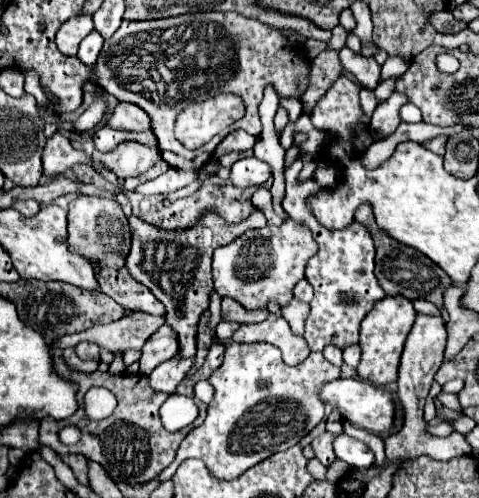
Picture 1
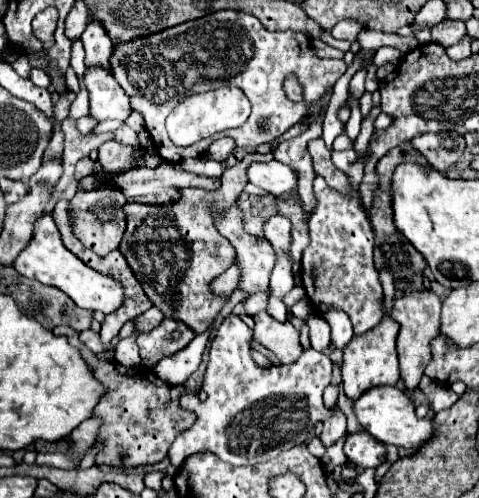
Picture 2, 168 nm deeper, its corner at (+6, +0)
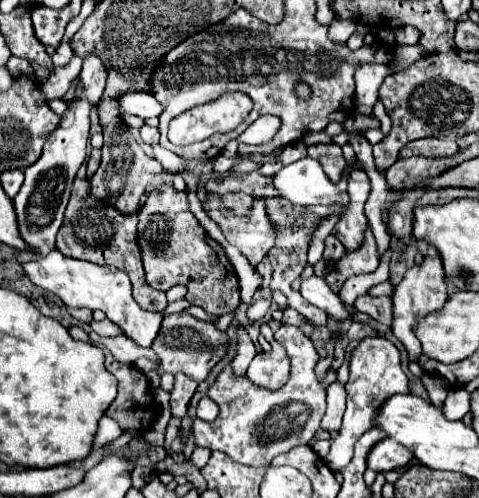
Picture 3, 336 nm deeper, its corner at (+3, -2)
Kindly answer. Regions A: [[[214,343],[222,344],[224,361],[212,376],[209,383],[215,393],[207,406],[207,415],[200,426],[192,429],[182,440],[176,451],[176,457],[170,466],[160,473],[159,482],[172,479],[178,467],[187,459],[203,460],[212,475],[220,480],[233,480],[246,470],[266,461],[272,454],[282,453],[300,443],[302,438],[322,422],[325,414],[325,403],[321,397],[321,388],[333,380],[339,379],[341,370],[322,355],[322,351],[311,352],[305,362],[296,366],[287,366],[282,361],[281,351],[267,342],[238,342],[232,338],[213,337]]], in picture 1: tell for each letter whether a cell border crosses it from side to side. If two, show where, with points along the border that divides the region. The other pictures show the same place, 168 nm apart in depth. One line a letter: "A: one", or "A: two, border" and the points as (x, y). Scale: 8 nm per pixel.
A: one

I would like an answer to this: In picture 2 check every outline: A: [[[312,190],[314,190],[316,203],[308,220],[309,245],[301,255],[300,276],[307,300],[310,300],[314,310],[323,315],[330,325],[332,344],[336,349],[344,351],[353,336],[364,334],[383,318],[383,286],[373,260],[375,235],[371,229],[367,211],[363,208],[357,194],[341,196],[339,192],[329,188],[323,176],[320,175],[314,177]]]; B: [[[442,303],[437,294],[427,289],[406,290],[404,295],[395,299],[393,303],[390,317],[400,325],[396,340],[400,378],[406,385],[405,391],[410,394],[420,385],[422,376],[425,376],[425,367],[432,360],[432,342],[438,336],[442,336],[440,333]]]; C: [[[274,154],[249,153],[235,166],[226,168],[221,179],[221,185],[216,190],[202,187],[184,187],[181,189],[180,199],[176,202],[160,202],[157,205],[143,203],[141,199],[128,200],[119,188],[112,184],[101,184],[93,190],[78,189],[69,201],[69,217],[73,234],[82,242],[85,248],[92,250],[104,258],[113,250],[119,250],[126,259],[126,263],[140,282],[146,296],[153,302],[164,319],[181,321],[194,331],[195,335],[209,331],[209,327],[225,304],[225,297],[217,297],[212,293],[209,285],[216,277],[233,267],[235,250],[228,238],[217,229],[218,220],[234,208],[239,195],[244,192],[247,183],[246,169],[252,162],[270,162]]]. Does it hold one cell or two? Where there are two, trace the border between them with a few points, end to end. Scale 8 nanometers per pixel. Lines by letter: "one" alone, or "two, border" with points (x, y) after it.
A: two, border (324, 315), (331, 308), (339, 308), (349, 319), (354, 335)
B: one
C: two, border (128, 200), (122, 206), (126, 224), (118, 246), (119, 249)

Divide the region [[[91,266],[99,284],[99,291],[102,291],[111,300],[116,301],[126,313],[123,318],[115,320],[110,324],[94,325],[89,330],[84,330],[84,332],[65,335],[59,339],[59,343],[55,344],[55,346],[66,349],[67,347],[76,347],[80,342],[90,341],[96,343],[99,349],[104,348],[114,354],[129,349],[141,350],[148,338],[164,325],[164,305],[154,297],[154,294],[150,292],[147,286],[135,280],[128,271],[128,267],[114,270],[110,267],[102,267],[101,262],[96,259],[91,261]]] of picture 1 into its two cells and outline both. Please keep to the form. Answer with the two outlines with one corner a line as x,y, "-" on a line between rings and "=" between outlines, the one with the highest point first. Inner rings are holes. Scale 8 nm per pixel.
96,259
91,261
91,266
99,284
99,291
116,301
124,311
163,316
164,305
154,297
147,286
135,280
128,267
114,270
110,267
102,267
101,262
=
134,311
125,313
123,318
106,325
94,325
73,335
65,335
55,346
61,349
76,347
83,341
96,343
99,349
118,354
129,349
141,350
145,342
165,323
163,316
153,316

